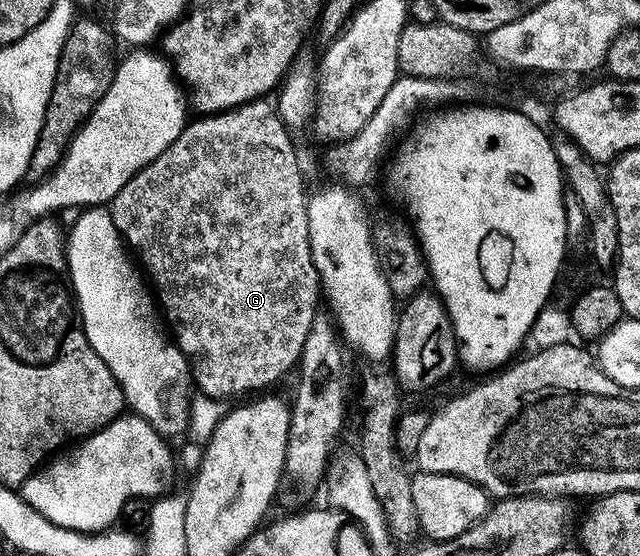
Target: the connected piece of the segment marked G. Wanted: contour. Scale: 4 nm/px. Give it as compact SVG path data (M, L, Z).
M266 99L252 100L250 104L243 104L239 108L203 114L195 118L199 120L192 119L183 129L183 133L164 152L157 154L153 162L149 162L140 172L133 174L133 178L129 178L129 182L125 182L125 186L121 186L121 190L117 190L117 194L109 202L109 211L119 235L123 237L128 249L134 252L135 248L134 255L137 260L139 255L138 263L149 280L151 275L150 283L153 285L158 307L169 328L171 323L170 331L173 333L175 343L178 344L184 356L197 365L198 375L200 372L204 376L202 391L215 398L239 396L250 388L263 388L266 384L271 384L285 375L291 367L292 371L300 363L302 348L305 346L310 326L313 324L315 314L321 308L319 306L321 285L309 246L309 214L307 213L309 196L306 191L303 193L305 174L299 169L299 152L291 141L292 133L283 123L276 105L267 103Z

